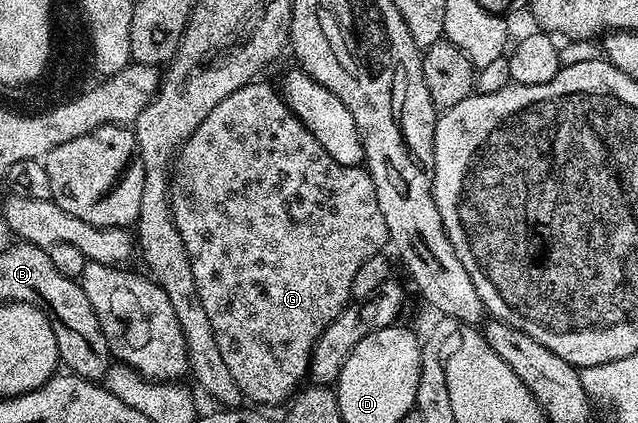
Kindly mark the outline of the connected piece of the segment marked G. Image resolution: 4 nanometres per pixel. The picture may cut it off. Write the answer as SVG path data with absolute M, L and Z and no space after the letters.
M246 82L240 90L236 90L236 94L228 94L228 98L224 98L224 102L220 102L220 106L216 106L216 110L212 110L208 114L208 118L204 118L204 122L200 122L200 126L196 126L196 130L192 130L182 147L178 149L178 155L175 156L170 173L170 209L172 210L172 218L176 222L176 230L180 230L180 238L184 242L184 250L190 259L192 266L192 278L196 282L196 294L200 294L200 302L204 306L204 314L208 314L208 322L212 322L212 330L216 334L216 346L220 346L220 355L224 358L224 363L228 365L228 370L232 373L232 378L236 378L236 386L241 390L243 397L251 405L264 406L262 404L282 404L285 405L299 391L300 385L307 379L310 370L310 355L316 346L316 342L320 338L320 334L324 334L324 330L335 320L336 317L351 303L352 297L352 280L356 275L356 270L372 258L374 255L381 253L387 247L390 235L388 234L388 226L384 226L384 214L380 214L380 202L376 202L376 186L372 182L370 173L365 167L359 166L340 166L340 162L336 162L332 158L328 158L324 146L320 146L320 142L316 142L316 138L312 138L312 134L300 122L300 118L296 118L296 114L282 99L282 93L277 87L274 88L270 84L258 84L262 82Z

